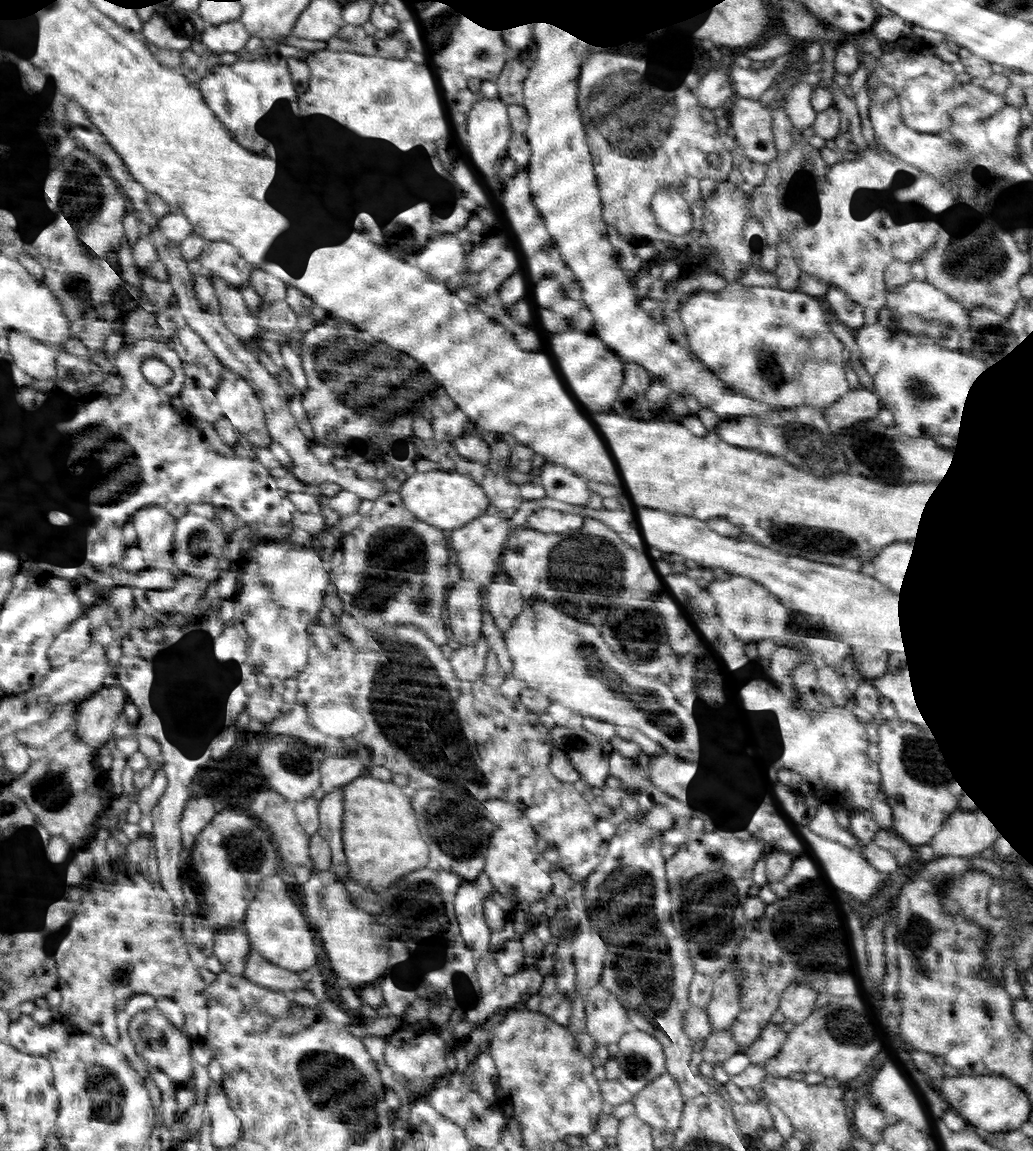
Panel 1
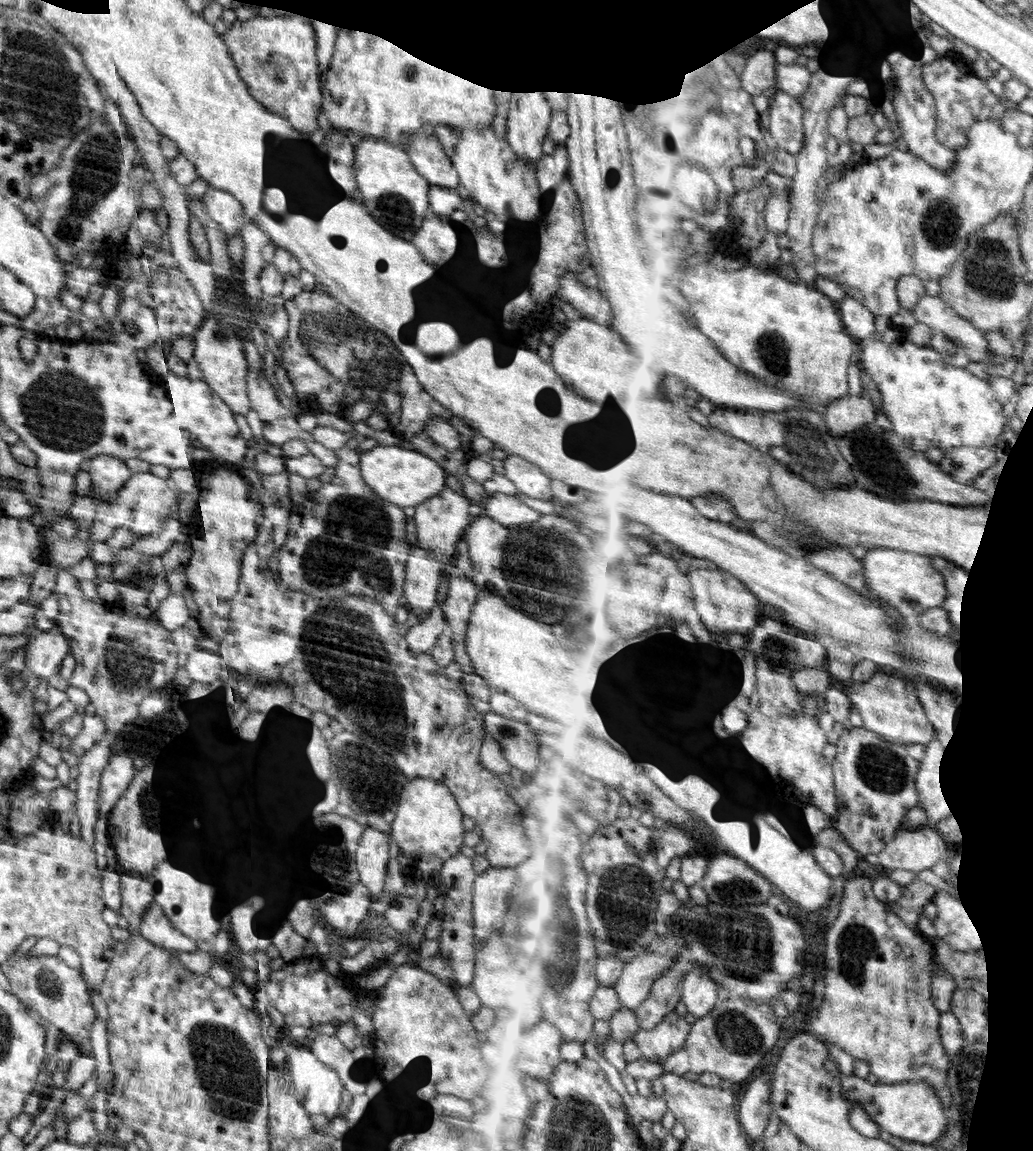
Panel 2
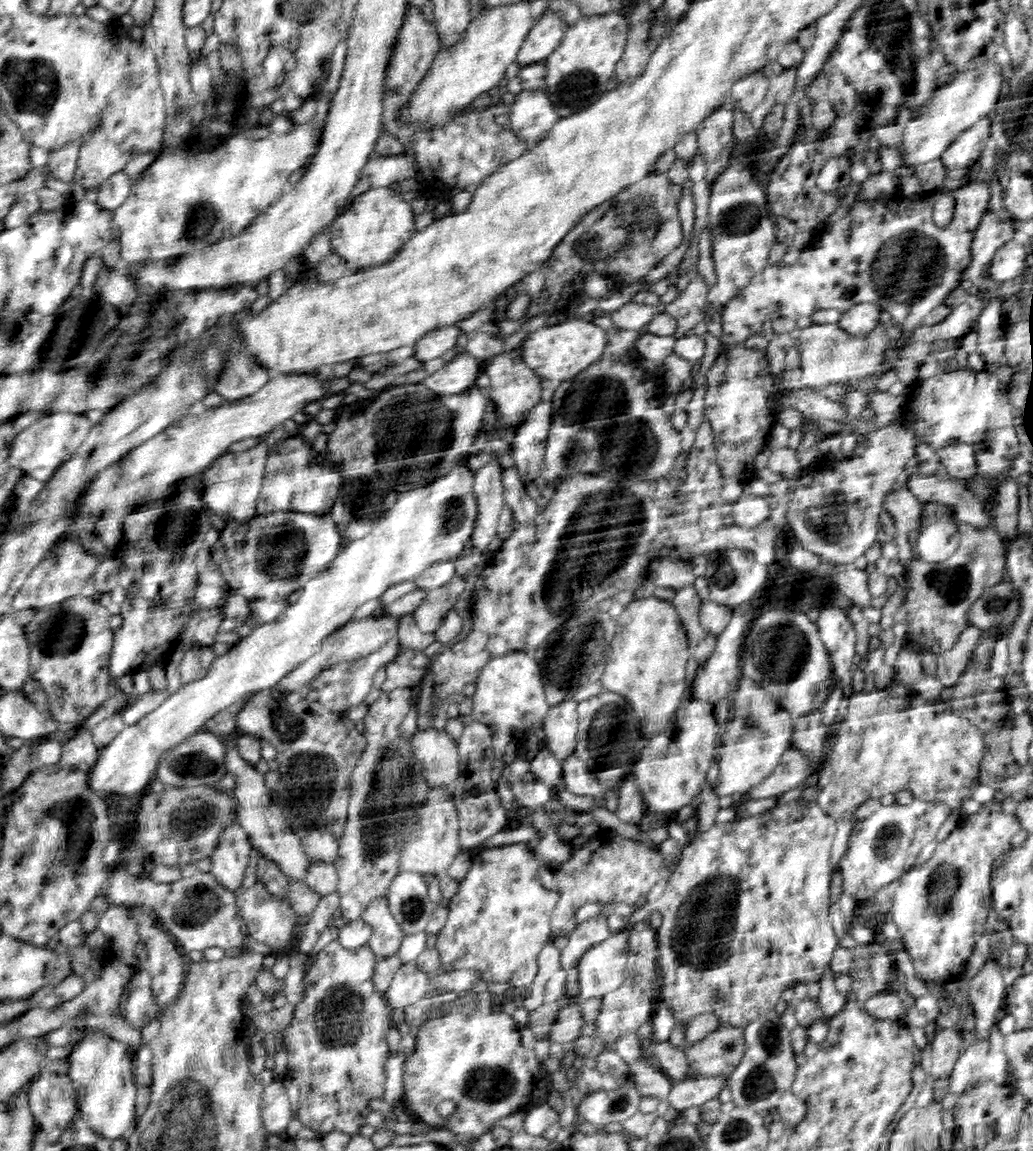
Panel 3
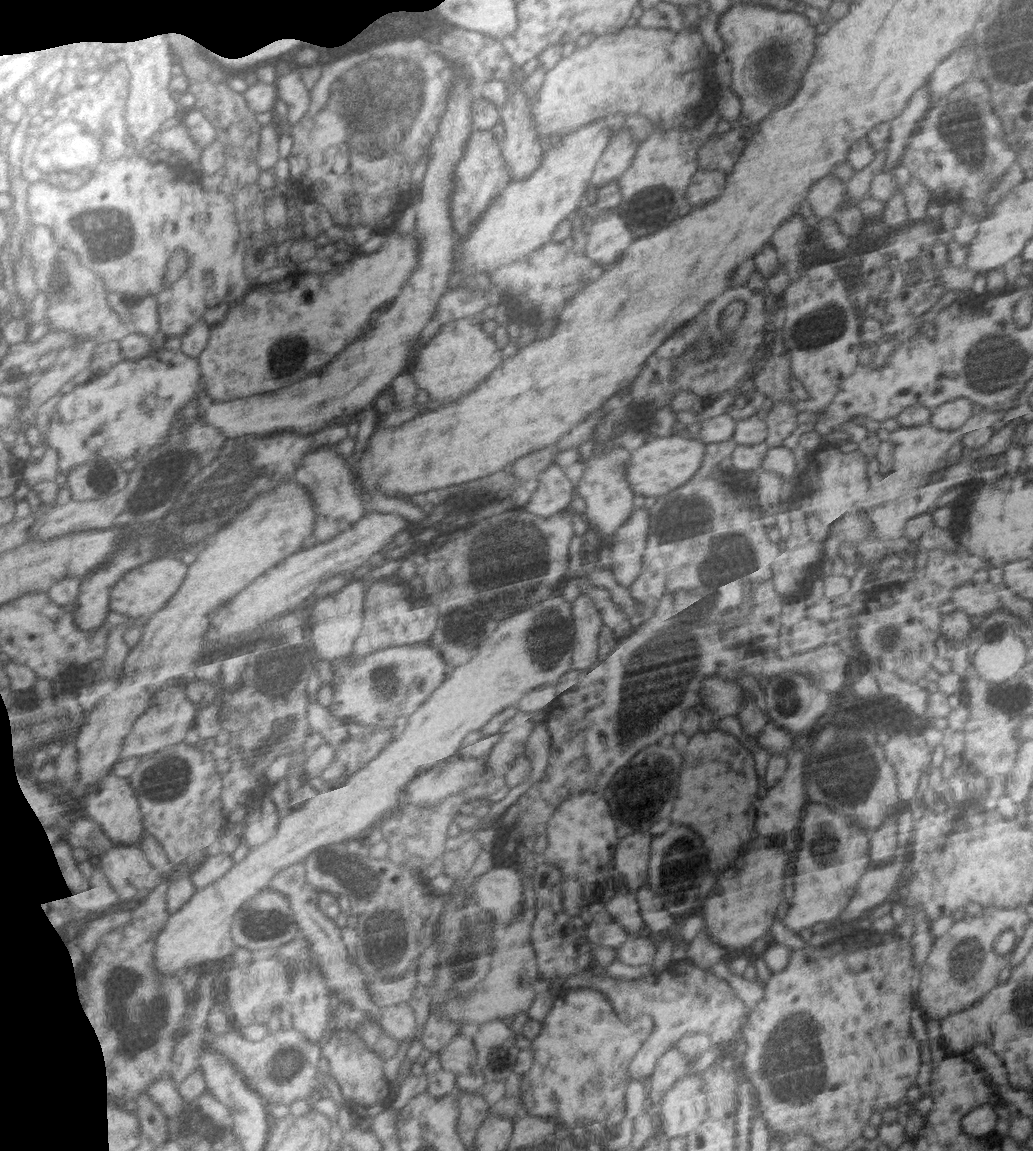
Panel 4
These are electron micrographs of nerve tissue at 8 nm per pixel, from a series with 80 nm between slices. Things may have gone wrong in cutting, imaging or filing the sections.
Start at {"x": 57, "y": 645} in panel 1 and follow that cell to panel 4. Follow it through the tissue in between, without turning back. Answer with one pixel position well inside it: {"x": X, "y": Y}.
{"x": 1021, "y": 577}

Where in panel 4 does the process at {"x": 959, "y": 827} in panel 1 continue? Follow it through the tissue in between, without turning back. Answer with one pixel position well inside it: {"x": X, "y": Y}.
{"x": 126, "y": 868}

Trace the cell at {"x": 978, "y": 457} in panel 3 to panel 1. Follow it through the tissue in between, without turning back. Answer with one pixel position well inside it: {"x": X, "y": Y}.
{"x": 40, "y": 608}

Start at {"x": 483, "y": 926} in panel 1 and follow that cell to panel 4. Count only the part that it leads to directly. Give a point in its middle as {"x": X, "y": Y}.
{"x": 630, "y": 860}

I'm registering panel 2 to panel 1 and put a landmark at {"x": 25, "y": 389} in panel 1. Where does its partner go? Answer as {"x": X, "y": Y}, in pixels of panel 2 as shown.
{"x": 2, "y": 327}

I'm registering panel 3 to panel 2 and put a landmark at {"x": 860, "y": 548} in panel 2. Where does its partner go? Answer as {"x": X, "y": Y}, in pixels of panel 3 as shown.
{"x": 98, "y": 417}

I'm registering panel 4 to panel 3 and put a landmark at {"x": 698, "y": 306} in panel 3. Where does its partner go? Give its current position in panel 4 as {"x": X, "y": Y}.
{"x": 787, "y": 416}

